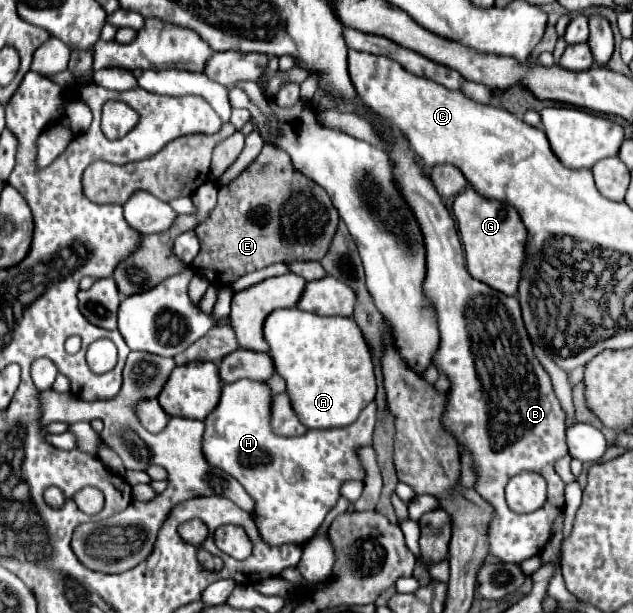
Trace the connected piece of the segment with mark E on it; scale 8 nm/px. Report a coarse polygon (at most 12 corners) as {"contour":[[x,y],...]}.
{"contour":[[266,143],[196,227],[214,287],[326,255],[338,211]]}

